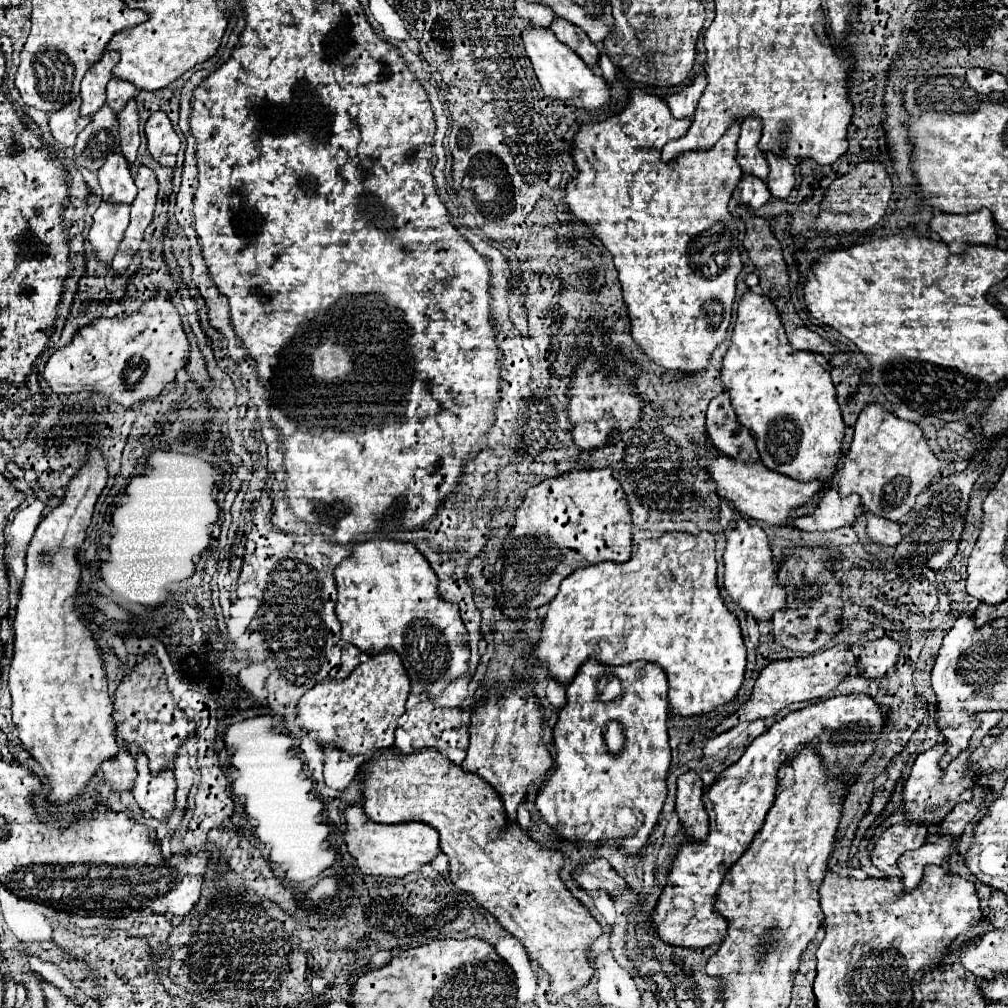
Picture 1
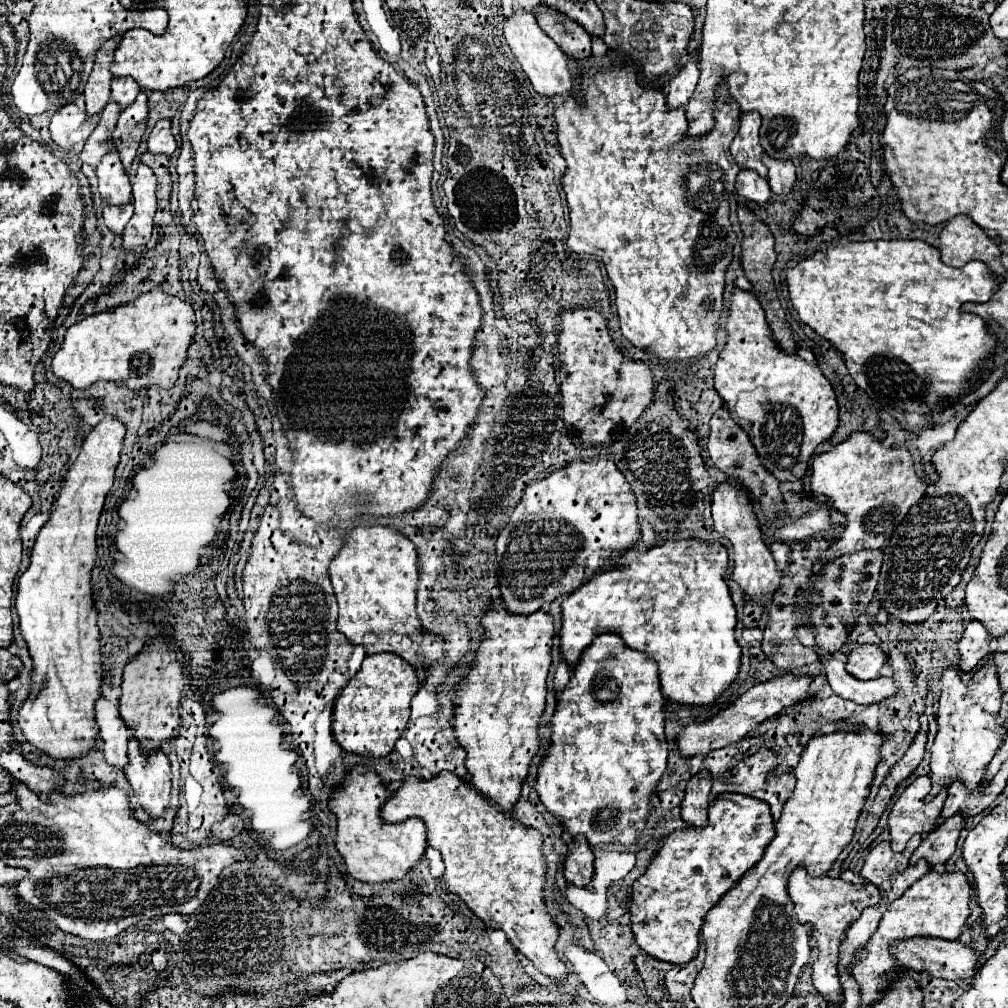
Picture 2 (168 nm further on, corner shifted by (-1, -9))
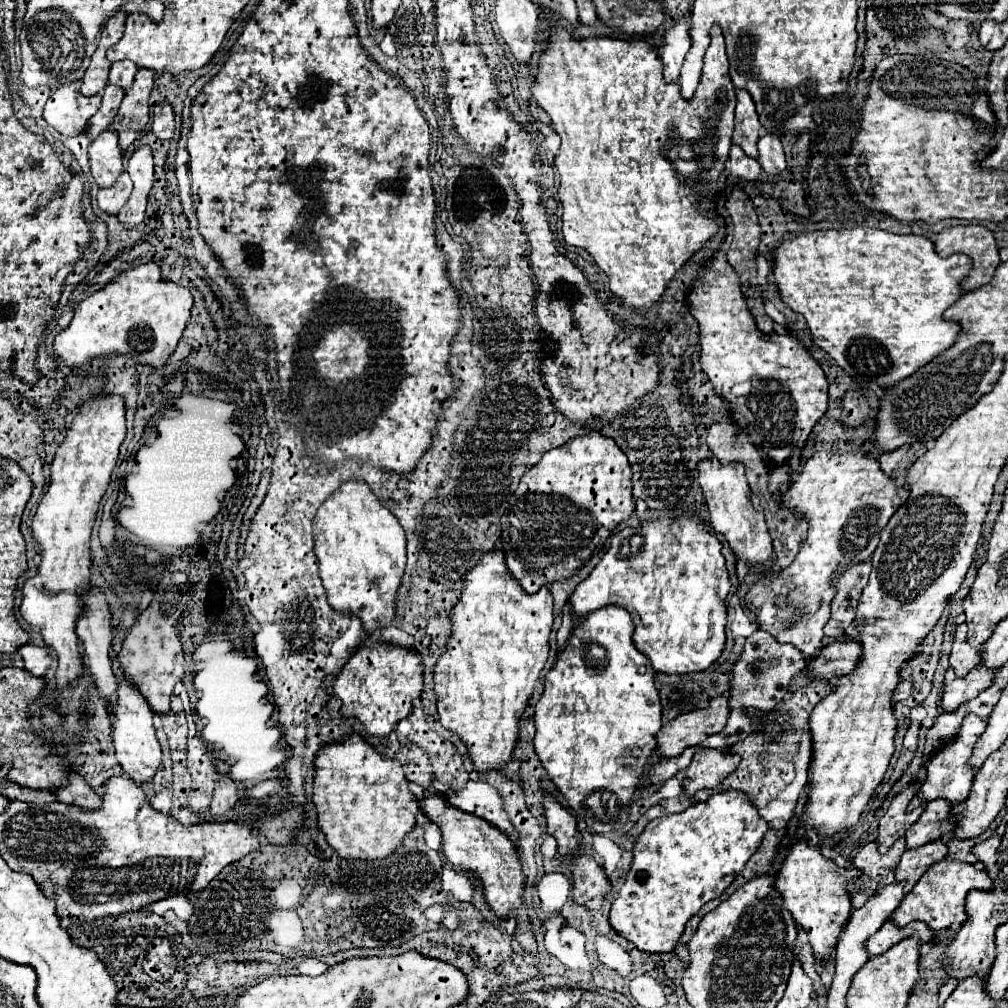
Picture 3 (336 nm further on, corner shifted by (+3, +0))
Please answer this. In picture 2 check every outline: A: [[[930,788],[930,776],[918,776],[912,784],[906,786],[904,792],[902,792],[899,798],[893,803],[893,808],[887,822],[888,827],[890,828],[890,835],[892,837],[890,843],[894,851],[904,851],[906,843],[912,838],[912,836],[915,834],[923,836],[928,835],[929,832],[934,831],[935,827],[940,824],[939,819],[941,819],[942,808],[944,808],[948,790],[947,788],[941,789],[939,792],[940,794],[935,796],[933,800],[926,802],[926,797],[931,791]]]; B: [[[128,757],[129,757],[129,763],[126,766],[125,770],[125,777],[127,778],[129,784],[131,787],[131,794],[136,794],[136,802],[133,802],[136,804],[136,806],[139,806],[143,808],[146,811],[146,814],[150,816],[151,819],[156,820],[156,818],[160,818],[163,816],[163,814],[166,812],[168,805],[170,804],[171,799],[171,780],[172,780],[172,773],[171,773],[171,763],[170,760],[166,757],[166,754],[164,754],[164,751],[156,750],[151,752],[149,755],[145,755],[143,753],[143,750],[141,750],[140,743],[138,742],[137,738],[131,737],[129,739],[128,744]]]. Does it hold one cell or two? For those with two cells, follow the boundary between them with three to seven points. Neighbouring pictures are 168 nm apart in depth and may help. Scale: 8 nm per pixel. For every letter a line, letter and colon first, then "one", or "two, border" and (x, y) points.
A: one
B: one

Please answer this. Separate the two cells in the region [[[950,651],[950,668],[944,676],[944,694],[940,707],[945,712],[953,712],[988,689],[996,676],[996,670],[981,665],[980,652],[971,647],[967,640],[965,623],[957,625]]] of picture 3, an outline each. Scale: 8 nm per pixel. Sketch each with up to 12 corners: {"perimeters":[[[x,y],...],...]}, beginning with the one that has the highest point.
{"perimeters":[[[957,625],[949,666],[965,677],[981,664],[980,652],[968,643],[967,626]],[[979,664],[965,677],[949,668],[940,707],[953,712],[988,689],[996,670]]]}

